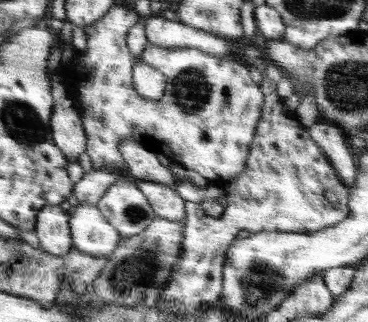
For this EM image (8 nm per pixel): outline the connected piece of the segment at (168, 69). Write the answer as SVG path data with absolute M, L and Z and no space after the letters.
M126 3L114 6L114 8L110 9L109 12L101 18L101 20L94 22L92 25L85 25L83 27L84 34L86 34L86 50L80 52L75 51L75 57L73 60L75 65L71 70L58 70L57 72L64 78L64 82L69 84L71 87L67 97L74 98L74 102L78 102L78 106L82 106L82 119L86 128L87 136L87 148L85 153L90 157L91 166L98 171L108 169L119 173L125 173L127 165L124 158L121 156L120 147L123 141L129 139L130 141L138 142L140 145L144 146L147 150L150 150L156 155L158 155L158 153L163 153L163 156L168 157L171 162L183 167L184 169L194 170L194 172L200 174L203 178L206 178L206 181L218 183L219 185L228 184L230 181L236 179L245 169L246 158L248 157L250 146L254 139L256 125L258 124L258 120L260 120L260 116L262 116L264 93L261 86L252 80L246 65L238 62L237 59L233 59L232 56L208 54L190 47L166 48L152 45L152 43L147 42L146 47L142 52L142 56L140 57L142 57L142 61L146 61L150 66L154 66L156 70L160 70L160 72L164 73L164 76L166 76L166 89L164 89L164 95L162 95L158 100L150 100L142 97L142 95L135 91L133 85L132 75L136 58L132 56L132 53L128 50L128 47L125 44L125 36L128 34L128 30L130 30L134 22L140 18L142 17L134 11L134 8L130 5L126 5Z

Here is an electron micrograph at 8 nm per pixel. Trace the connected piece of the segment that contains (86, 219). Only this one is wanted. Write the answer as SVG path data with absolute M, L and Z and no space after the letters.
M79 204L70 213L73 247L94 257L110 258L117 250L121 234L111 226L97 207Z

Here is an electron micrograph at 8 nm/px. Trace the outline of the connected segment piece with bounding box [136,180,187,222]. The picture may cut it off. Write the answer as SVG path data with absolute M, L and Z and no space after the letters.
M136 181L147 198L156 217L170 221L184 222L186 219L185 201L171 187L150 181Z

